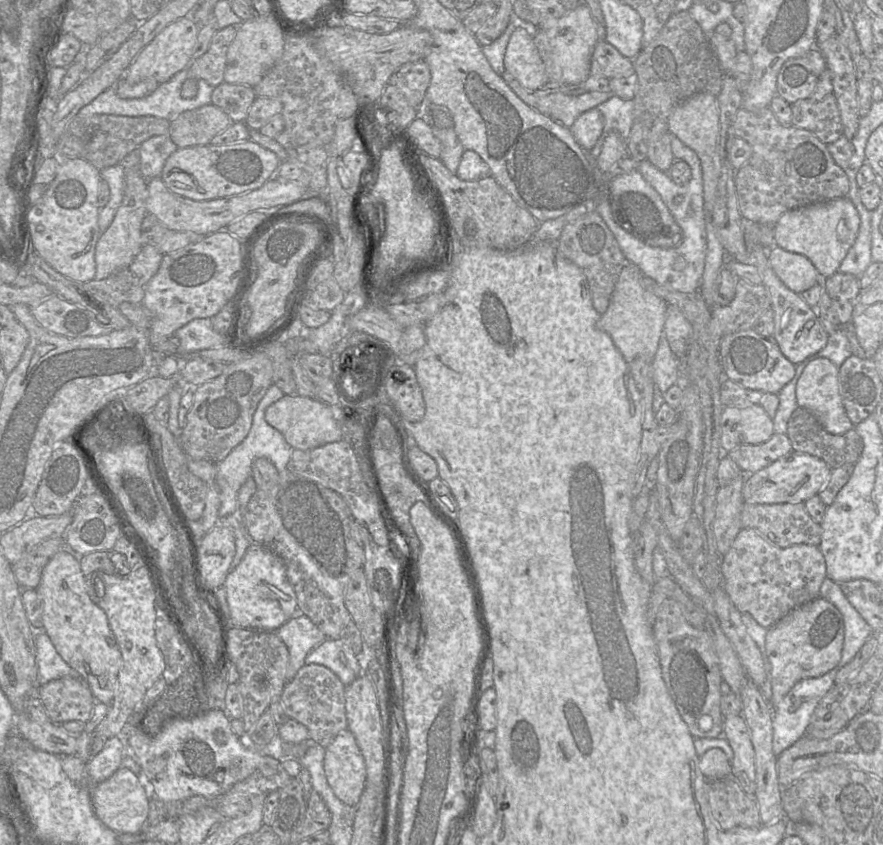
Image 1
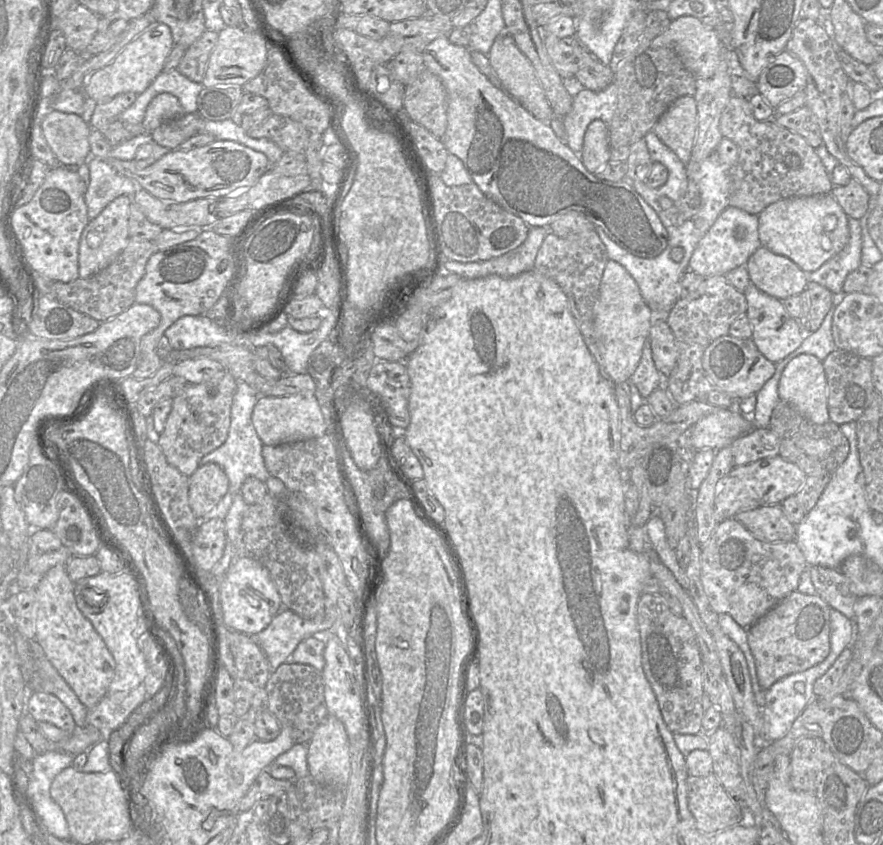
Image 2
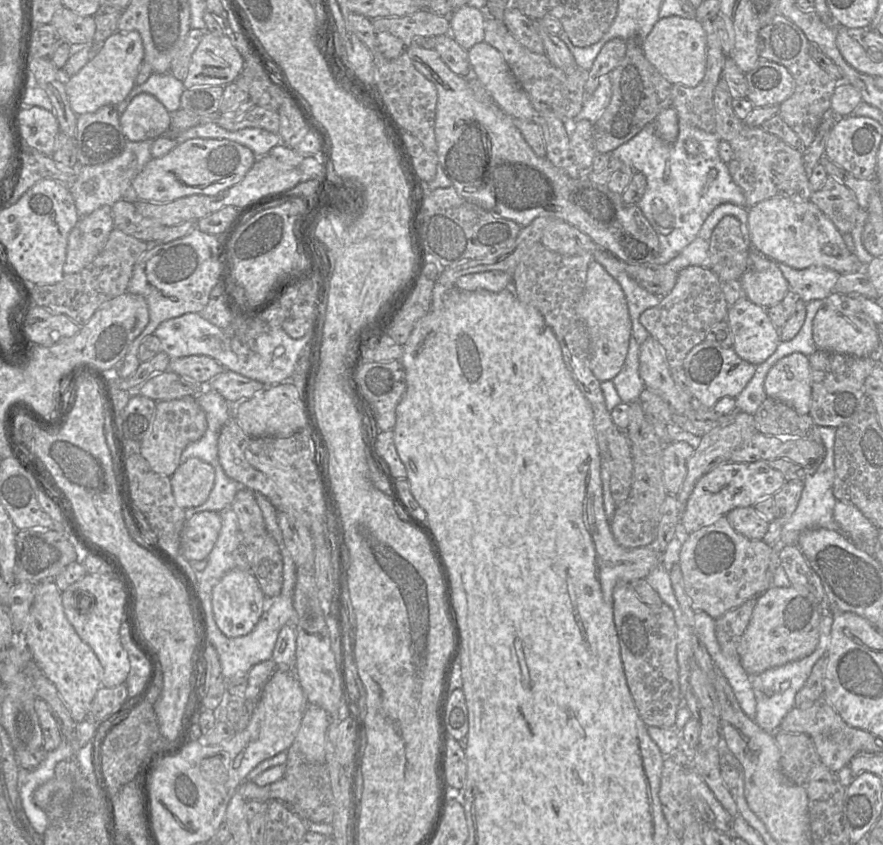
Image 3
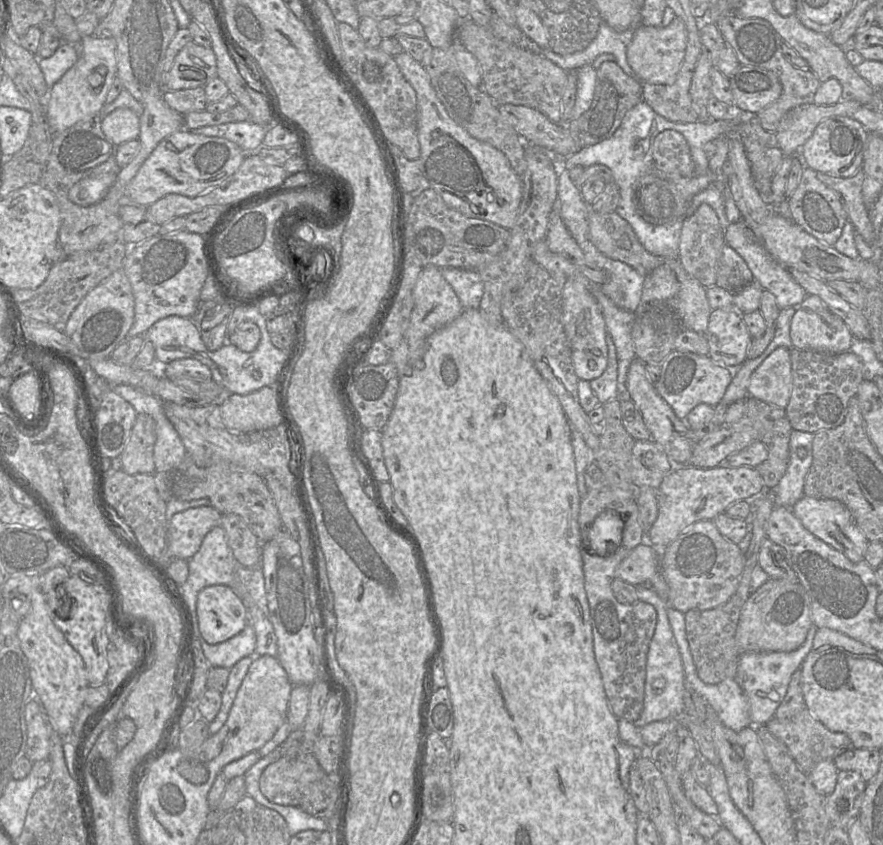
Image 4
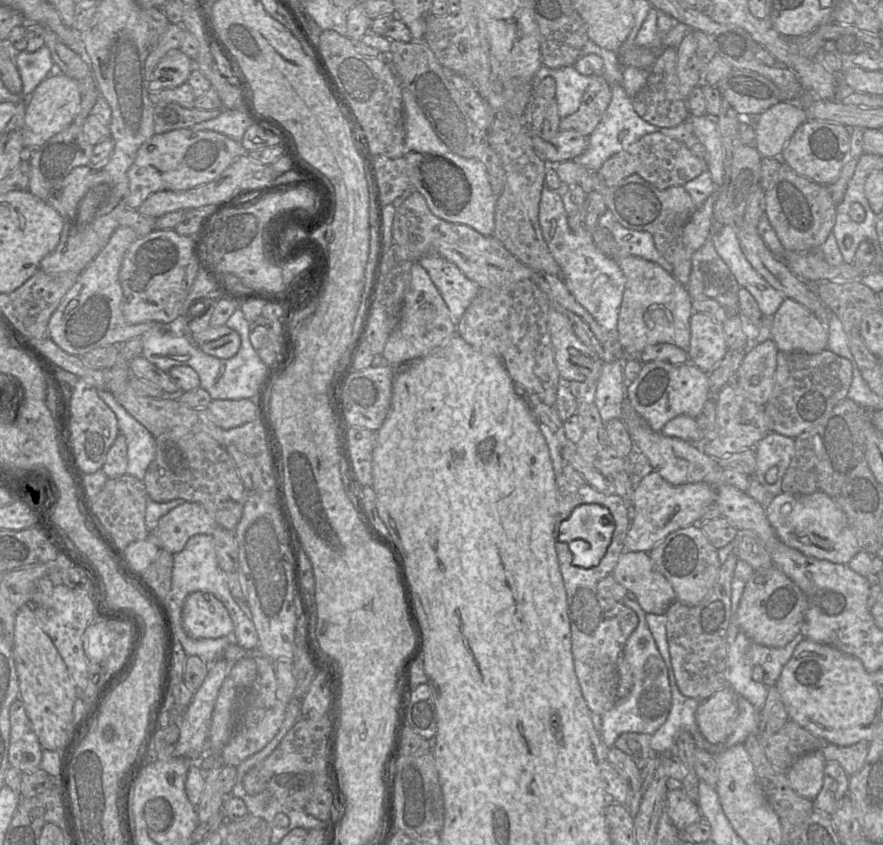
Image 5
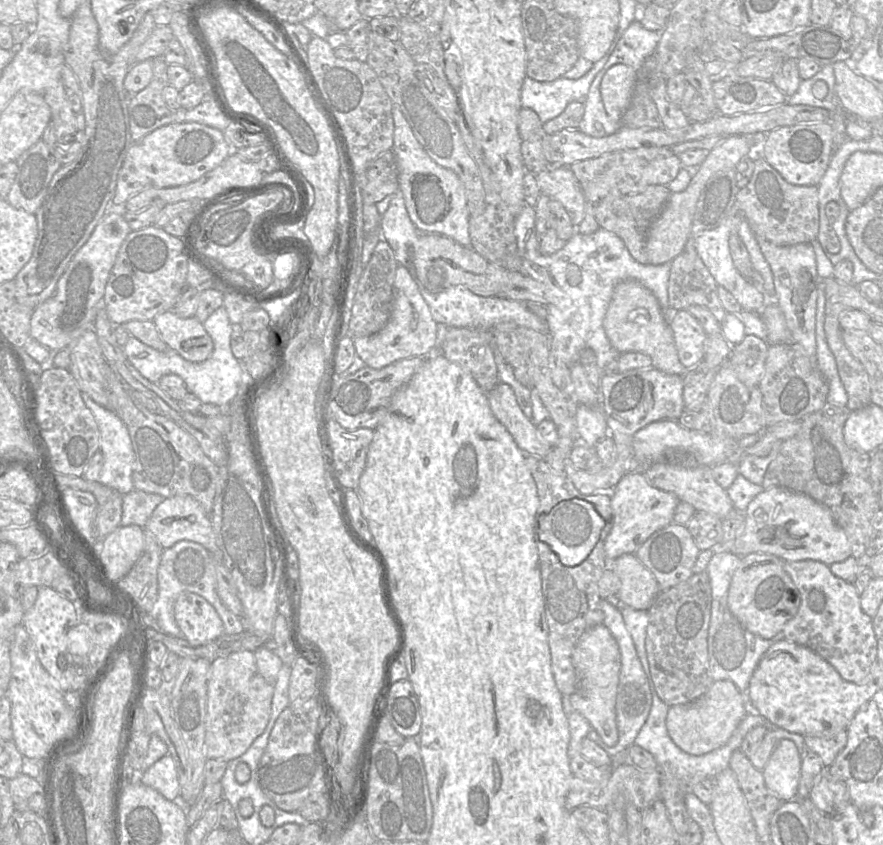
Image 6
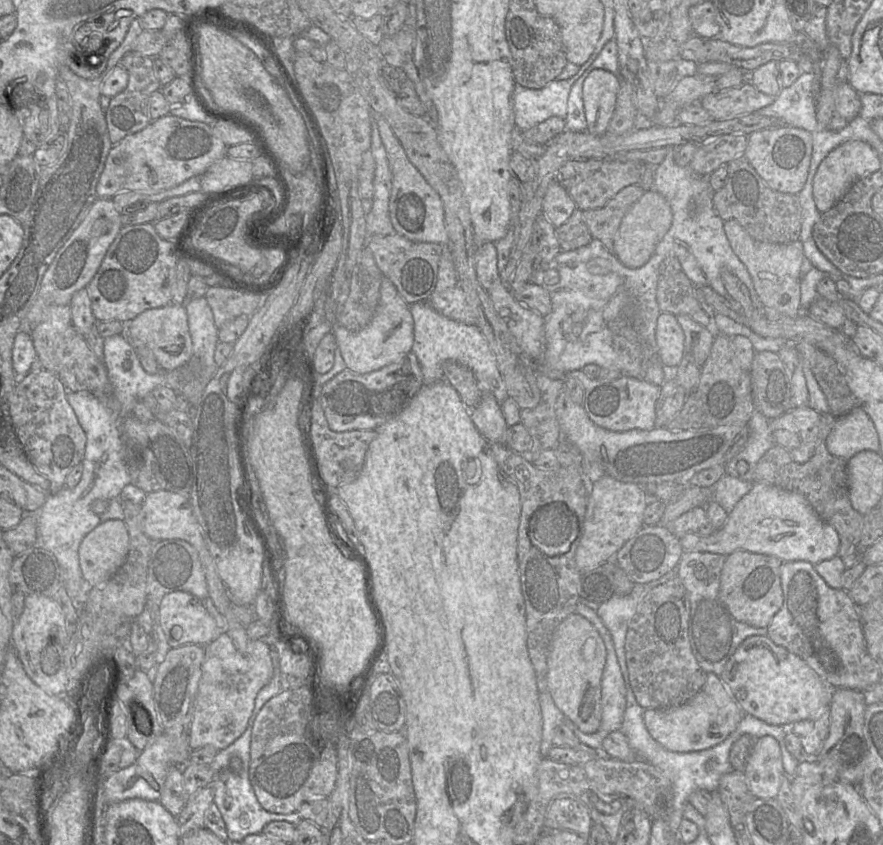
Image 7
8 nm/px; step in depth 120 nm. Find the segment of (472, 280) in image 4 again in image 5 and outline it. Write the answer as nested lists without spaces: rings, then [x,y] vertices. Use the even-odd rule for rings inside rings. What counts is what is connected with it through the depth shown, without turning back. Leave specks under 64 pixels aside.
[[[426,255],[417,263],[428,272],[445,301],[451,318],[458,322],[480,293],[481,287],[439,255]]]

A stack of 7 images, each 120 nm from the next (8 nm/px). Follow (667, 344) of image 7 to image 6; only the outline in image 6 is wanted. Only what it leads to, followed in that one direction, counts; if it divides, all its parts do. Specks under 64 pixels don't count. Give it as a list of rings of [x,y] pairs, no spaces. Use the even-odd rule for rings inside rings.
[[[686,310],[671,312],[668,323],[673,333],[679,360],[691,369],[703,359],[707,335],[698,320]]]

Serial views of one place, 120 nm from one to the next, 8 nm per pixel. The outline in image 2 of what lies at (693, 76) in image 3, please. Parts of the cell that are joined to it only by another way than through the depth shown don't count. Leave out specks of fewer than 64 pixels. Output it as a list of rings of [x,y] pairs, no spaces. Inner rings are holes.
[[[681,16],[671,20],[669,26],[650,43],[652,48],[669,47],[680,57],[684,66],[693,73],[696,78],[711,78],[719,64],[723,43],[719,34],[706,27],[700,19],[691,16]]]

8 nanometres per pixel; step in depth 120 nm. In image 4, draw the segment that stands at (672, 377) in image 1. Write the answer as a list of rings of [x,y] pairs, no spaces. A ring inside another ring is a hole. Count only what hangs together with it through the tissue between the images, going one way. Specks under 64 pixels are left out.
[[[607,335],[609,366],[604,373],[590,381],[590,387],[601,403],[609,400],[620,400],[621,397],[627,396],[626,381],[630,364],[627,367],[627,361],[619,361],[619,369],[615,360],[615,353],[618,352],[614,347],[611,337]]]

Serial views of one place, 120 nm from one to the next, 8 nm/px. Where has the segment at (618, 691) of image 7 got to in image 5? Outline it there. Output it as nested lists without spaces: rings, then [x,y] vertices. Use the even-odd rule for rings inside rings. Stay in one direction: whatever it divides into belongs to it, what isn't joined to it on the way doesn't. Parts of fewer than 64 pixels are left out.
[[[639,620],[638,626],[625,643],[623,653],[630,666],[632,688],[625,699],[618,701],[605,713],[603,729],[600,732],[608,747],[612,747],[624,733],[653,734],[666,722],[672,705],[668,667],[645,620]]]

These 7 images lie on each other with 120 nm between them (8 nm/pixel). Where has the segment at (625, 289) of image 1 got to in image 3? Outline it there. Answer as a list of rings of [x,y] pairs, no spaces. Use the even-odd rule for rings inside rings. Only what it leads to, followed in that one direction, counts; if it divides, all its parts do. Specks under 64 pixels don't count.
[[[598,262],[588,267],[585,288],[577,304],[577,314],[587,328],[590,338],[590,368],[595,377],[612,381],[621,371],[632,336],[632,321],[621,285]]]

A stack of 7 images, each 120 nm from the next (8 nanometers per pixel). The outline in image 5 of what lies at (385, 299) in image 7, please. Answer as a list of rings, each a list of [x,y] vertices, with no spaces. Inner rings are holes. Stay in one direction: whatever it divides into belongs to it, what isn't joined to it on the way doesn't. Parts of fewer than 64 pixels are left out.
[[[415,262],[411,268],[410,286],[404,299],[399,324],[389,336],[380,359],[391,366],[404,366],[406,362],[424,357],[442,348],[450,340],[455,334],[456,323],[451,318],[449,309],[428,272]]]

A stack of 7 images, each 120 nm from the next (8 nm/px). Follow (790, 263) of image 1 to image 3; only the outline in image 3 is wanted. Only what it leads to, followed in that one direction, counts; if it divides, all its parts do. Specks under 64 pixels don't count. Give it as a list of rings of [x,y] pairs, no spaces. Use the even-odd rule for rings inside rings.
[[[754,250],[739,278],[744,297],[764,308],[780,303],[789,293],[789,285],[774,260]]]

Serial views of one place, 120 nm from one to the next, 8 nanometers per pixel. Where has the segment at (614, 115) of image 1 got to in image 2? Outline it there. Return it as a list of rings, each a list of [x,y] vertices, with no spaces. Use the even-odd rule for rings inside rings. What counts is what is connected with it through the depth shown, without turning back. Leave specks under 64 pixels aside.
[[[612,82],[605,89],[582,89],[573,99],[571,111],[563,118],[567,145],[580,154],[588,125],[596,119],[610,123],[617,106],[618,91]]]

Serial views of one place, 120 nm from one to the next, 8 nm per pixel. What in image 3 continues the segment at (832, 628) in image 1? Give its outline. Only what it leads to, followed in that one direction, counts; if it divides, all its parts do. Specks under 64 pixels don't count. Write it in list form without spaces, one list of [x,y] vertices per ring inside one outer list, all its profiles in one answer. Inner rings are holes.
[[[771,586],[756,598],[749,623],[737,642],[742,667],[750,675],[800,660],[812,654],[819,642],[823,614],[818,600],[807,589]]]

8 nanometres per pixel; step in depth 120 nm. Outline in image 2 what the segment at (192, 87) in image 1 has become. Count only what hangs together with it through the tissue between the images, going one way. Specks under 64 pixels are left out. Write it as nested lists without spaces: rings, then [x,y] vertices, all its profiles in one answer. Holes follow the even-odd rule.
[[[206,30],[186,51],[177,70],[191,81],[201,83],[219,32]]]

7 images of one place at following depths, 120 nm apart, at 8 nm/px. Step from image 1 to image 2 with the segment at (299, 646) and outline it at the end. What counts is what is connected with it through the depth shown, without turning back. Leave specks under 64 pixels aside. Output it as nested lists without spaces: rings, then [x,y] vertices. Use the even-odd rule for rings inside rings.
[[[289,608],[283,609],[281,612],[279,612],[277,615],[274,616],[272,621],[269,623],[269,625],[262,630],[261,632],[257,633],[253,636],[253,639],[256,641],[256,643],[260,646],[260,648],[265,653],[272,670],[275,670],[278,666],[281,664],[286,663],[286,660],[288,656],[295,650],[297,645],[310,637],[314,637],[314,634],[321,631],[329,631],[334,632],[334,634],[337,635],[337,628],[341,625],[340,621],[338,621],[338,611],[337,611],[337,619],[336,617],[316,617],[313,620],[308,620],[300,617],[298,614],[292,612]]]

